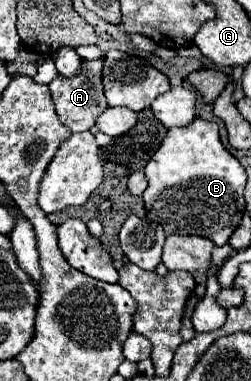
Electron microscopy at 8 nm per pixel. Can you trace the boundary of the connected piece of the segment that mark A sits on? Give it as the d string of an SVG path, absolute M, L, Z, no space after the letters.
M99 57L95 61L81 59L79 71L73 77L63 77L61 73L57 73L57 77L49 83L49 89L51 89L51 95L53 95L53 103L55 103L57 115L59 115L61 123L67 125L73 133L81 133L81 131L91 129L95 125L97 115L107 109L107 101L105 101L103 85L101 85L103 63L105 63L103 57Z

